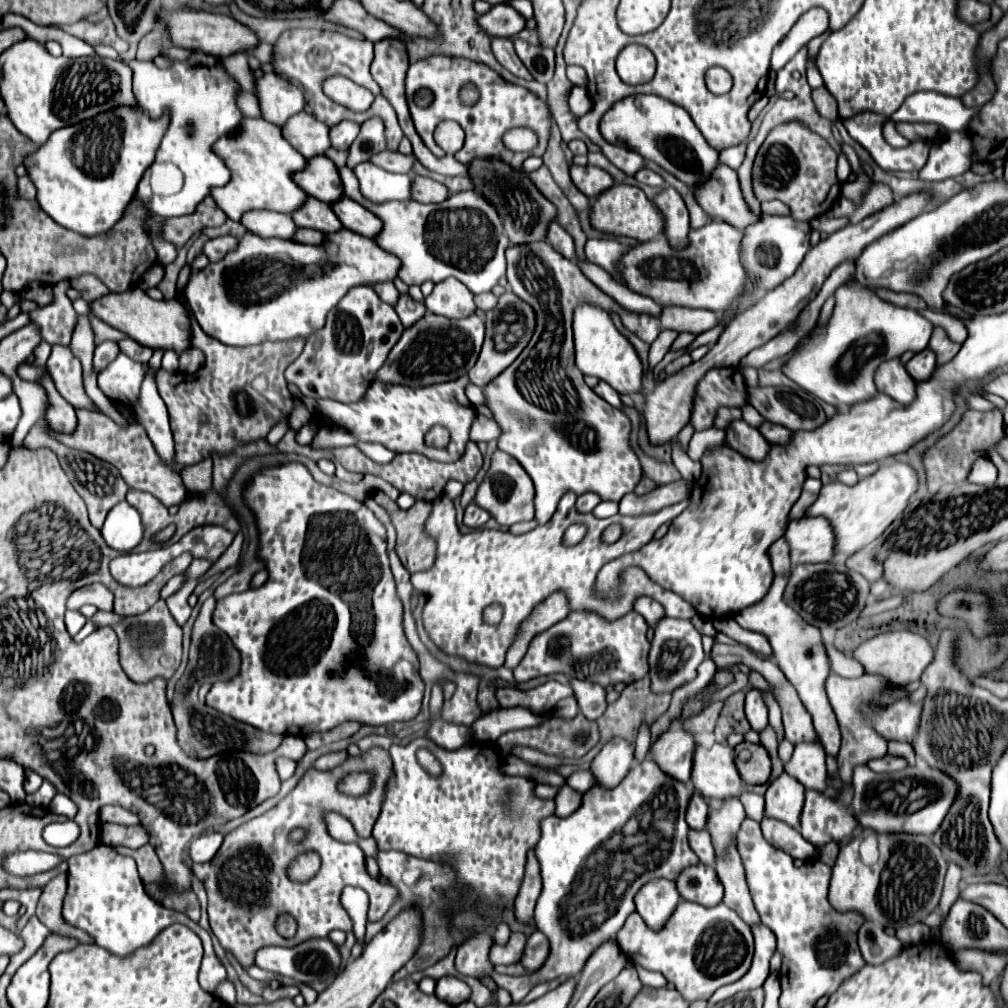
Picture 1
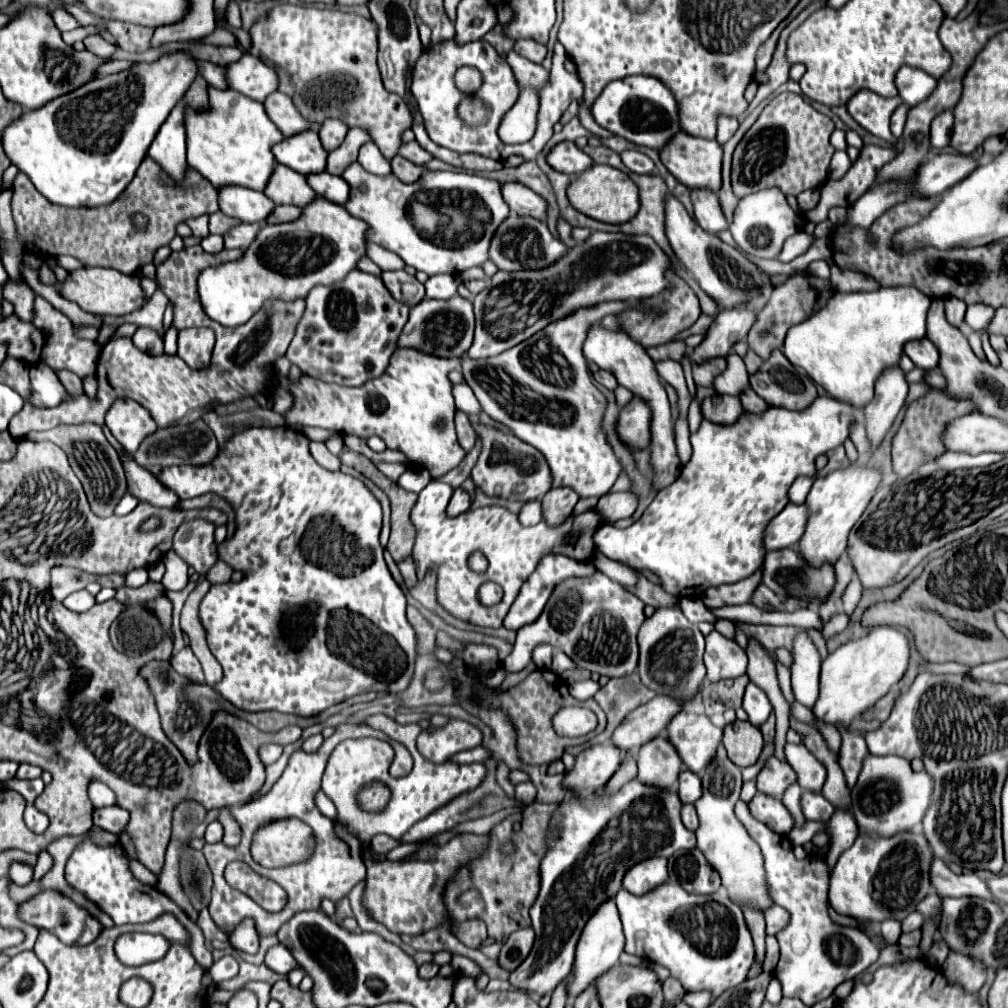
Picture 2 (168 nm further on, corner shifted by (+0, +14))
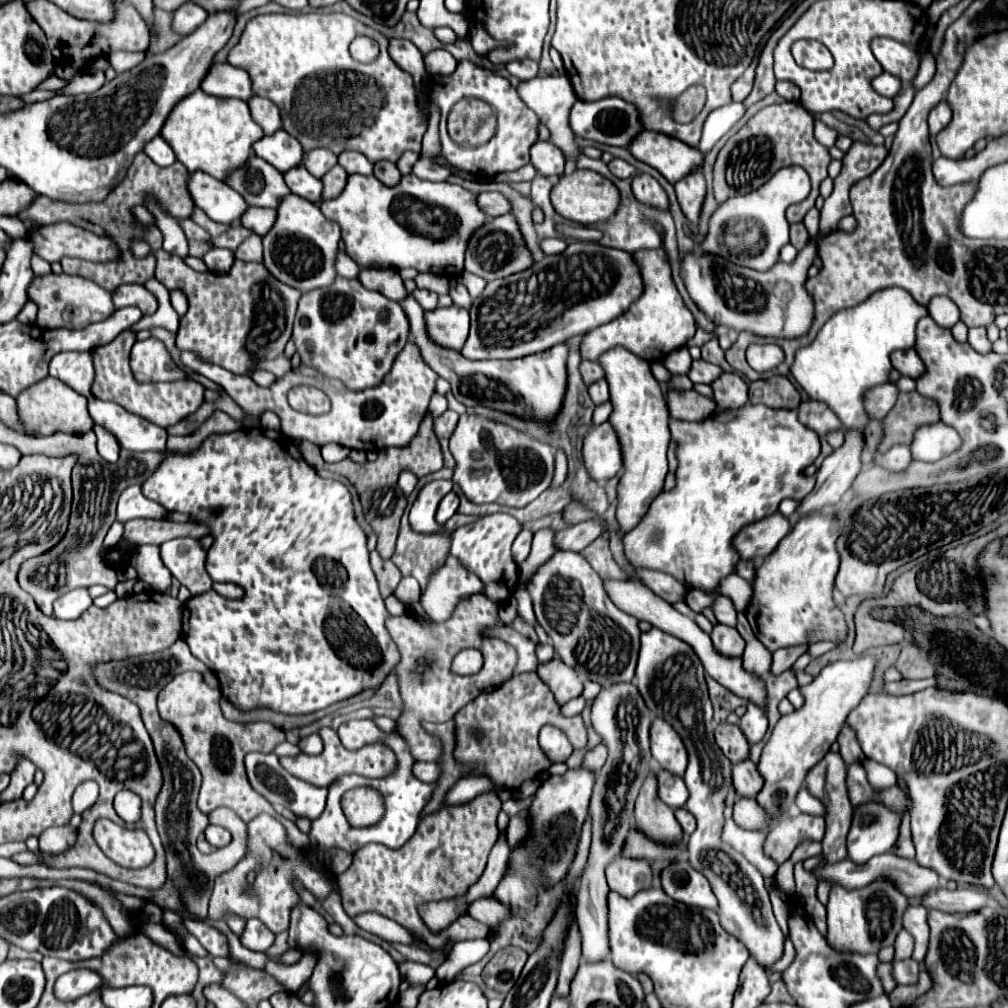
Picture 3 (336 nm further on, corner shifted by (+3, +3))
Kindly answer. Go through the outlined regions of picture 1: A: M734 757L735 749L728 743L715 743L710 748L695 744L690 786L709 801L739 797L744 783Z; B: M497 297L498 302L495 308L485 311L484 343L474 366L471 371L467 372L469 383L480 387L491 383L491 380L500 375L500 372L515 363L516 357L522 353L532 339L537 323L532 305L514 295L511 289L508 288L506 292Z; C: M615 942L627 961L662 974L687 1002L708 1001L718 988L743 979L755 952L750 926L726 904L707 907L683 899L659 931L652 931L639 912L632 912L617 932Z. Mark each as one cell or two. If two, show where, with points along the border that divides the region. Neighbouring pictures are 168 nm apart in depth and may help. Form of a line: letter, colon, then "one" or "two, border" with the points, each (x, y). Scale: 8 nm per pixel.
A: one
B: one
C: one

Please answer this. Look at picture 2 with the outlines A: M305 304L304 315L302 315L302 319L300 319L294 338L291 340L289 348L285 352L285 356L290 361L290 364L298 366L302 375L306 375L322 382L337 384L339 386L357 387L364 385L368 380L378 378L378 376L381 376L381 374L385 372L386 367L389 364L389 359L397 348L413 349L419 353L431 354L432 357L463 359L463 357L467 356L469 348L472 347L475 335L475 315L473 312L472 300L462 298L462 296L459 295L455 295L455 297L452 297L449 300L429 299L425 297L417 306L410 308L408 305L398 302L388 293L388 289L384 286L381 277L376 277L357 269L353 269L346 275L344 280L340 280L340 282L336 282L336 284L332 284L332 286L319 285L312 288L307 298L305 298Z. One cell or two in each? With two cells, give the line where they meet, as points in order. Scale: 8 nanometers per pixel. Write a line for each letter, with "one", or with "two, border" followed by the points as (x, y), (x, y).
A: two, border (410, 308), (407, 319), (396, 339), (397, 347)

